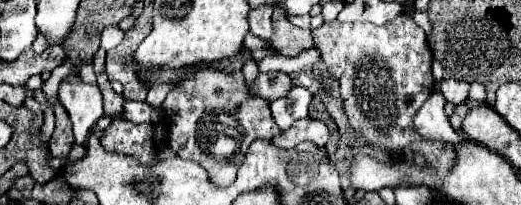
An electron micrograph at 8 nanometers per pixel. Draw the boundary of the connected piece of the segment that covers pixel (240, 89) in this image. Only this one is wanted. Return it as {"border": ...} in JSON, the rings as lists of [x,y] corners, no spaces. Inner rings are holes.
{"border":[[[200,69],[194,77],[182,81],[180,87],[168,93],[166,101],[162,103],[162,111],[170,129],[168,147],[178,157],[200,163],[208,171],[210,179],[222,187],[230,185],[236,179],[236,169],[254,139],[274,139],[276,135],[280,135],[280,127],[272,119],[266,99],[246,95],[246,83],[240,71],[230,75],[224,71]],[[220,137],[234,141],[234,159],[218,155],[216,149],[212,149],[212,145],[216,145]]]}

